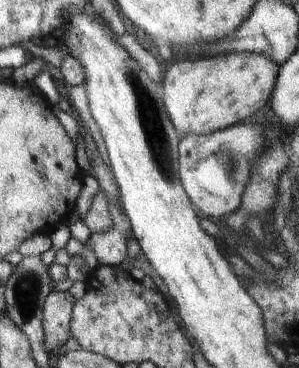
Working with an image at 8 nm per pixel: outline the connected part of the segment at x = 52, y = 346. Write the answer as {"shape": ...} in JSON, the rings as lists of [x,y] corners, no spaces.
{"shape":[[[52,290],[43,305],[44,350],[54,352],[72,338],[70,320],[75,299],[69,291]]]}

